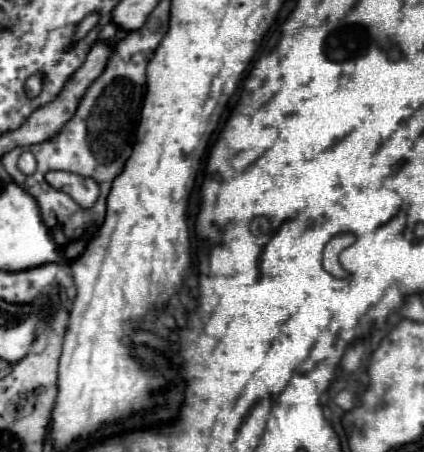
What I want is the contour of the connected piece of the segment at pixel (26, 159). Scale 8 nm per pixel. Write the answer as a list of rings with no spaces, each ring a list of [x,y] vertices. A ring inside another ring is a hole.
[[[23,151],[17,165],[19,165],[19,171],[25,173],[25,175],[27,175],[27,173],[35,173],[35,167],[37,167],[37,165],[35,165],[35,157],[33,157],[31,151]]]

